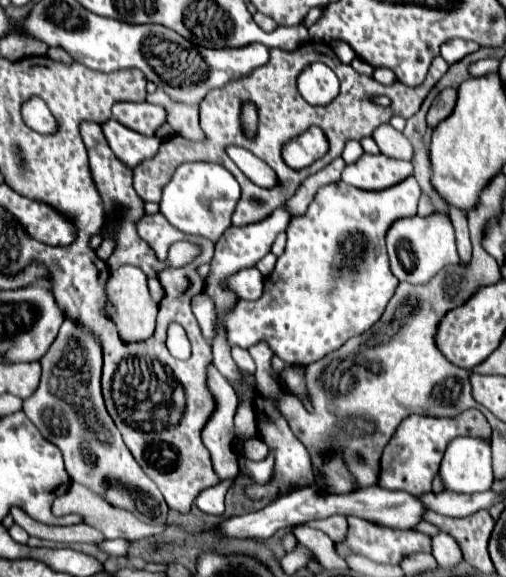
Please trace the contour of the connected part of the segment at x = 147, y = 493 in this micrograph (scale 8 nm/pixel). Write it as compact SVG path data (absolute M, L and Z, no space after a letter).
M63 321L56 341L40 363L42 381L36 393L26 399L26 417L36 425L44 439L62 451L70 479L92 489L110 505L134 513L144 523L164 525L168 505L162 493L134 461L104 407L100 393L102 353L96 339L84 333L72 321Z

